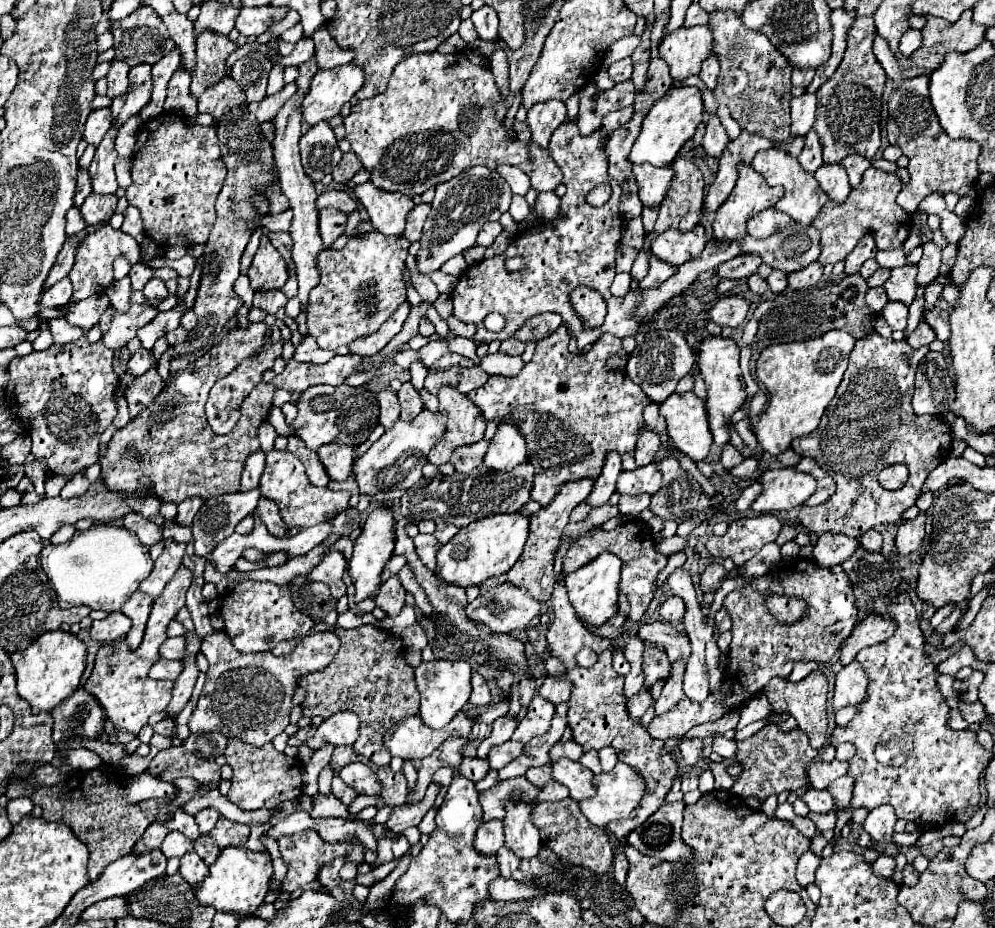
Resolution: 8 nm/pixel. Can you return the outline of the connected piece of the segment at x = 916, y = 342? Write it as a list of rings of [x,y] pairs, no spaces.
[[[921,322],[921,324],[909,334],[909,338],[907,338],[907,342],[909,342],[911,348],[929,346],[933,340],[935,340],[935,332],[933,332],[925,322]]]

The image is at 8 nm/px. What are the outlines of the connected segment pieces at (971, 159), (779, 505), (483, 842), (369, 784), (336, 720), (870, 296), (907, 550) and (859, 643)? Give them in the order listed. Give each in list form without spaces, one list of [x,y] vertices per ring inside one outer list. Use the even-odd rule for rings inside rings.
[[[929,76],[907,78],[889,98],[889,120],[887,120],[887,138],[893,146],[899,146],[909,158],[909,182],[897,196],[897,204],[905,212],[915,212],[915,206],[935,190],[953,192],[957,196],[967,196],[967,192],[977,182],[977,156],[979,144],[973,140],[951,140],[941,130],[933,108],[929,106]]]
[[[779,468],[763,472],[763,492],[753,502],[751,510],[761,512],[781,512],[801,506],[817,488],[811,474],[799,472],[795,468]]]
[[[503,820],[481,822],[475,838],[475,848],[483,854],[497,854],[503,846]]]
[[[361,762],[345,766],[339,776],[347,786],[353,786],[361,794],[381,794],[381,782],[377,774]]]
[[[337,712],[335,716],[323,720],[317,732],[305,740],[305,744],[313,750],[323,748],[325,744],[331,746],[345,746],[353,744],[359,734],[359,718],[353,712]]]
[[[869,288],[869,292],[865,294],[865,304],[867,304],[873,312],[881,312],[883,306],[887,304],[885,290],[883,290],[883,288]]]
[[[921,512],[915,520],[907,520],[899,526],[895,536],[897,554],[915,554],[921,550],[925,538],[925,514]]]
[[[868,615],[863,621],[857,622],[851,636],[841,646],[841,664],[849,664],[855,660],[857,652],[865,646],[873,646],[877,642],[883,642],[885,638],[893,636],[897,630],[897,622],[893,618],[880,615]]]

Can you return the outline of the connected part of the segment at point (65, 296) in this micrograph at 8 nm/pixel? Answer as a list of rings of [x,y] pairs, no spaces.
[[[63,278],[59,280],[57,284],[53,284],[41,298],[41,306],[47,306],[47,308],[63,308],[69,298],[73,294],[73,286],[69,282],[69,278]]]

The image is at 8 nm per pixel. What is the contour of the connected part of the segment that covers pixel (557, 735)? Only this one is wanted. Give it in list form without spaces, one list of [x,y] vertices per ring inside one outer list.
[[[559,704],[559,706],[555,708],[555,716],[553,716],[553,720],[551,720],[551,728],[549,728],[545,734],[541,734],[541,736],[537,736],[537,738],[531,738],[531,740],[525,744],[521,756],[515,758],[513,762],[509,762],[509,764],[499,772],[499,778],[501,778],[501,780],[515,778],[515,776],[525,774],[527,768],[531,768],[531,766],[541,766],[543,762],[547,762],[547,760],[549,760],[549,750],[551,750],[551,746],[561,740],[565,728],[567,728],[567,704]]]

